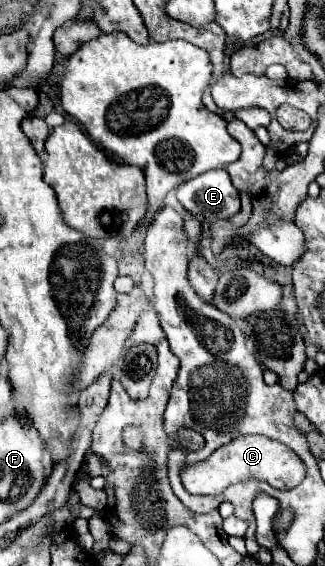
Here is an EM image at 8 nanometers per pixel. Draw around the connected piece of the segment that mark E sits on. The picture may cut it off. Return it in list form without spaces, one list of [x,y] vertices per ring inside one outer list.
[[[223,168],[209,170],[177,188],[185,210],[209,220],[227,220],[239,212],[239,192]]]

